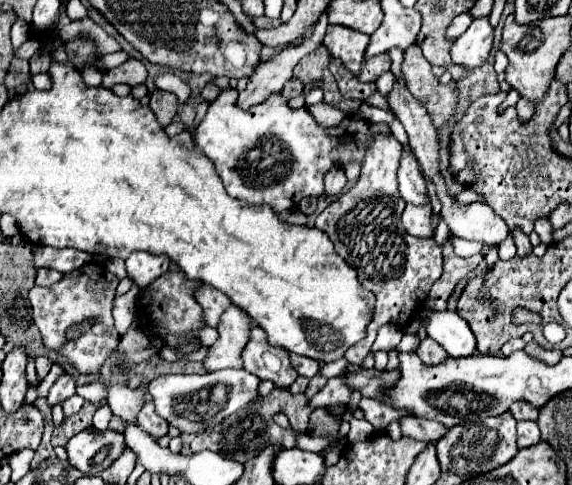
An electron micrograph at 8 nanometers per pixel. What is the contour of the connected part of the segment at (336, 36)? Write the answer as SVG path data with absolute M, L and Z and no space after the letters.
M330 25L326 31L324 45L330 49L332 57L342 59L346 69L350 69L354 75L358 75L360 65L364 61L364 51L368 47L370 35L358 33L350 27L342 25Z

